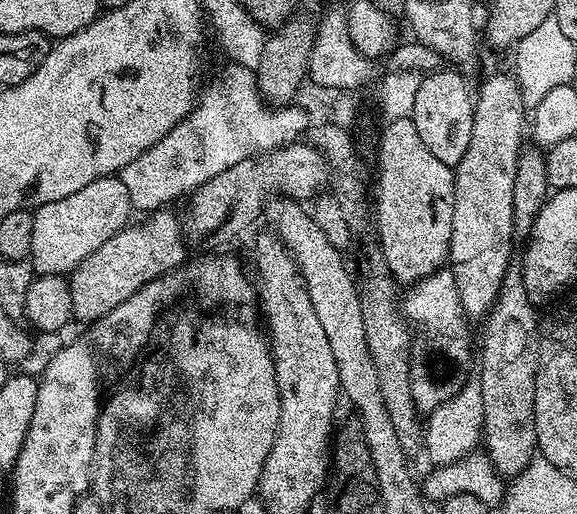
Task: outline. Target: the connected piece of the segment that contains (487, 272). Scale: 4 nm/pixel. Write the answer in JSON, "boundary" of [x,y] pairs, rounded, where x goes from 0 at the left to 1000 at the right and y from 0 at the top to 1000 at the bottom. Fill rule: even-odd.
{"boundary":[[[891,146],[851,148],[820,187],[820,261],[813,268],[813,292],[806,292],[799,315],[787,321],[789,368],[785,370],[785,455],[778,525],[789,535],[802,605],[811,617],[835,617],[858,591],[875,541],[879,521],[889,510],[886,467],[893,459],[889,440],[889,354],[896,348],[896,315],[906,274],[906,185]]]}

